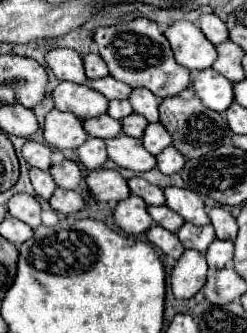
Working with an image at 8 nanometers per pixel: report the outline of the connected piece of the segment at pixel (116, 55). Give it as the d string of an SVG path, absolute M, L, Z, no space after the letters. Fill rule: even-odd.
M147 17L121 21L111 27L97 27L93 41L109 67L109 75L131 87L145 87L153 95L165 99L179 95L189 85L189 69L177 65L165 35L159 31L157 23L149 21Z

